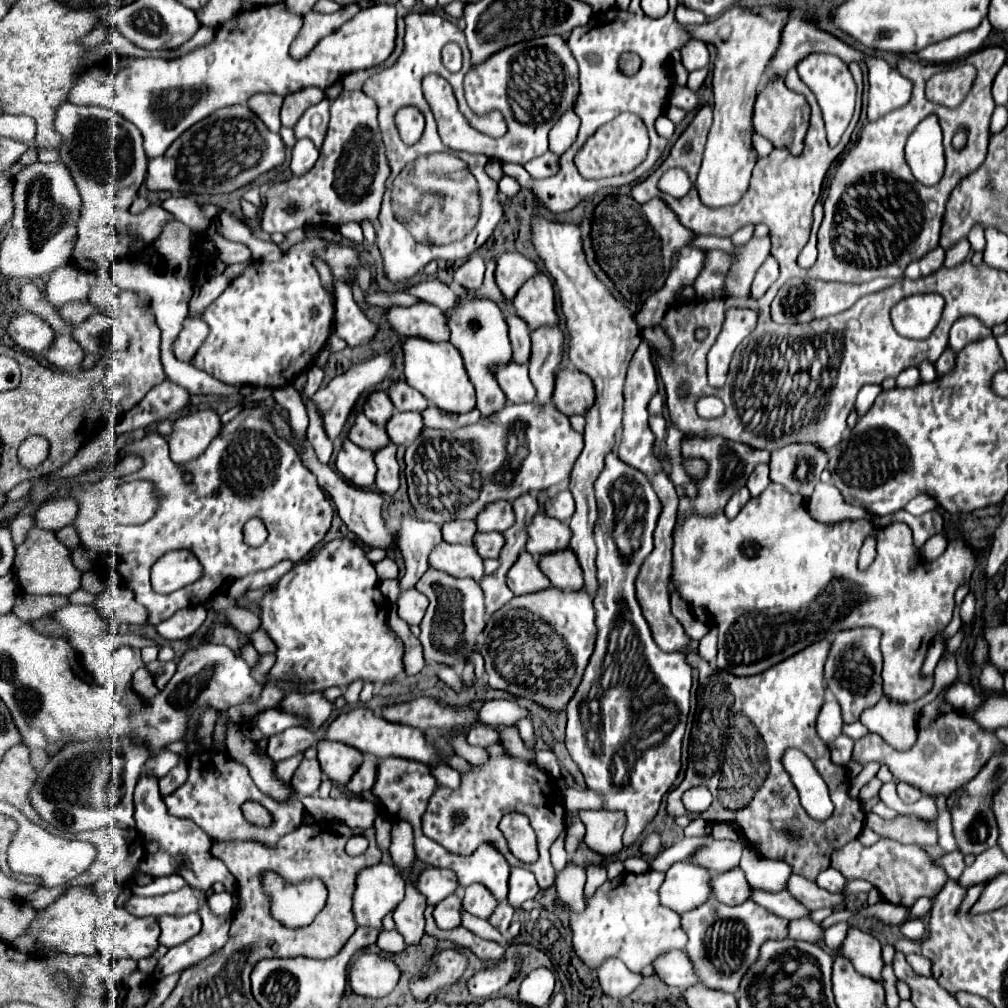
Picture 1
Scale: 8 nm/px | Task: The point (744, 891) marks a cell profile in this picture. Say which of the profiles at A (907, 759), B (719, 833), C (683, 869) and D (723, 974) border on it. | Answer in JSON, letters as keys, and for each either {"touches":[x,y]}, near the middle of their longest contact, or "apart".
{"A":"apart","B":"apart","C":{"touches":[711,885]},"D":{"touches":[727,903]}}

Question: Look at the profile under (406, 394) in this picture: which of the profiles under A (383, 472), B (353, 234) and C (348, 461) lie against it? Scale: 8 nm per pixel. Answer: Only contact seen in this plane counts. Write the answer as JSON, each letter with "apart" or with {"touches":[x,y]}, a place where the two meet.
{"A":"apart","B":"apart","C":"apart"}

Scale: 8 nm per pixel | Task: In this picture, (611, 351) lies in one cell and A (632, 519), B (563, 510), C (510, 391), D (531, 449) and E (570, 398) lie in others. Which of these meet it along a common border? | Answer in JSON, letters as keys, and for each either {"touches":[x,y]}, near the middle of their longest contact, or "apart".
{"A":{"touches":[595,523]},"B":{"touches":[573,503]},"C":"apart","D":{"touches":[577,457]},"E":{"touches":[592,383]}}

